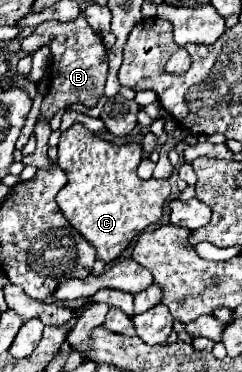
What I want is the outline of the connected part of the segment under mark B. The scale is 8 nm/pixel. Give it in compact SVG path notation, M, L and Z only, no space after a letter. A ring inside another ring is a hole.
M78 16L72 22L44 22L21 42L22 50L30 53L45 45L52 50L52 64L48 72L48 94L42 100L38 120L48 122L58 110L74 102L80 102L88 108L96 106L98 98L104 94L104 82L108 74L108 56L102 36L88 26L84 16Z

